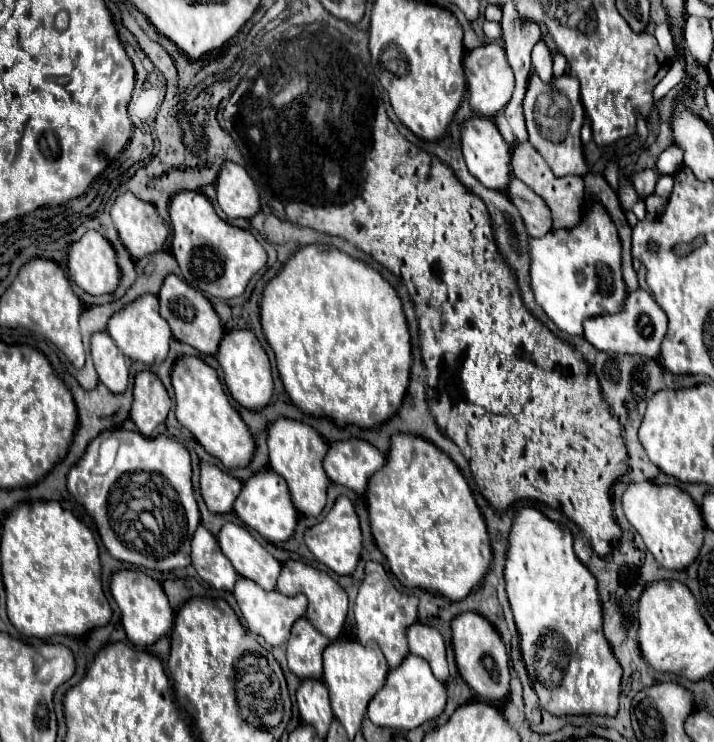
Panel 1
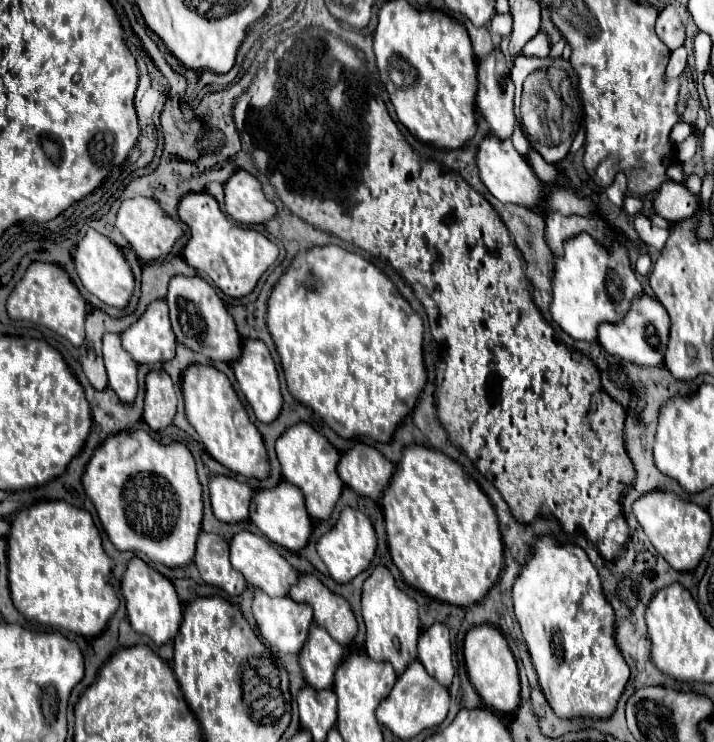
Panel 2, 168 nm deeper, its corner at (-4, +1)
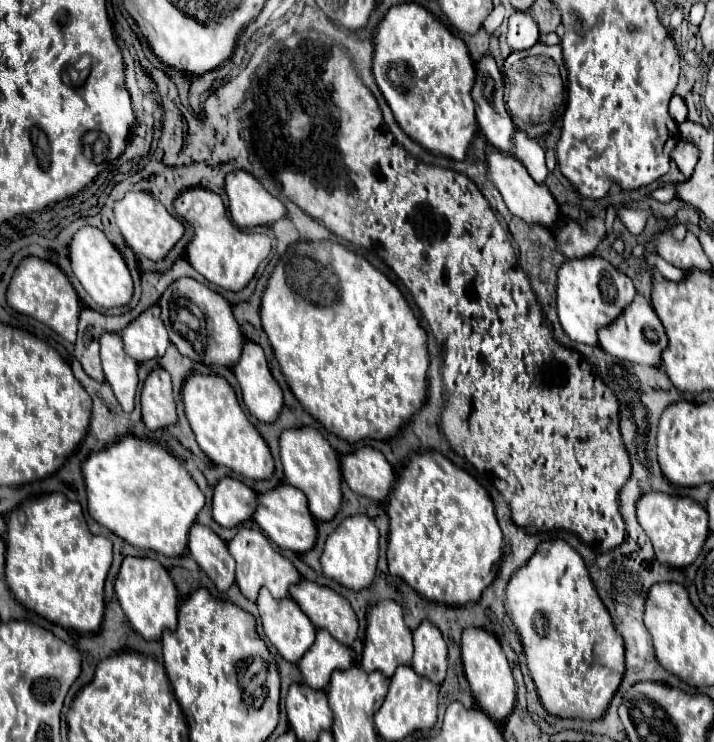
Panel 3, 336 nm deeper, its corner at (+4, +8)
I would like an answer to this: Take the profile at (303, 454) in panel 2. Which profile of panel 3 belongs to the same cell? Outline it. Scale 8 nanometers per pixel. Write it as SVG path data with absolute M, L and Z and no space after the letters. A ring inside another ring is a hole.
M291 428L281 434L281 464L285 472L285 482L299 488L309 502L311 514L319 522L333 520L341 508L341 470L339 454L315 428Z

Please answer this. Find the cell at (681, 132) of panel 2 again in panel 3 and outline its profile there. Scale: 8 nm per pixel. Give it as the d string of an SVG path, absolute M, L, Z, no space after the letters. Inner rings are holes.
M673 94L671 102L669 102L669 114L671 114L671 118L677 124L681 124L681 122L687 120L687 104L685 104L685 100L679 94Z

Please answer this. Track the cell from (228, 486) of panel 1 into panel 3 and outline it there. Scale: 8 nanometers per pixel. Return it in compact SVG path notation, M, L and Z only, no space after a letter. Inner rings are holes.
M221 478L213 494L213 520L225 528L233 528L253 516L257 494L241 480Z

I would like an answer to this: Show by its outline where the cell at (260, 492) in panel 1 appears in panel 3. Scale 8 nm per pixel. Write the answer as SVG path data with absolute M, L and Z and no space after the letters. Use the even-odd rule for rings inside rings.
M281 484L279 488L261 494L257 510L253 514L253 520L265 530L265 534L277 546L281 546L281 550L291 550L295 554L305 554L315 546L317 524L315 524L315 518L309 514L305 494L301 490L297 490L295 486Z

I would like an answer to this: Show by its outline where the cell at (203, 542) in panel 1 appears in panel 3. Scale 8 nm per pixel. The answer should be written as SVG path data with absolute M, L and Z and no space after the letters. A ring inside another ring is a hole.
M193 524L189 532L189 554L205 570L219 592L229 590L235 582L235 562L227 544L207 526Z

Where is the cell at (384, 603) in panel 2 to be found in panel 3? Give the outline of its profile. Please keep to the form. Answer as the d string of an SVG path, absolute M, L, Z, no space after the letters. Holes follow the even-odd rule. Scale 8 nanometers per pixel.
M393 600L377 602L373 608L369 608L367 614L367 634L365 634L365 648L361 658L361 668L365 672L381 672L385 678L391 678L395 668L401 664L411 664L413 656L413 642L411 642L411 630L403 622L401 606Z

